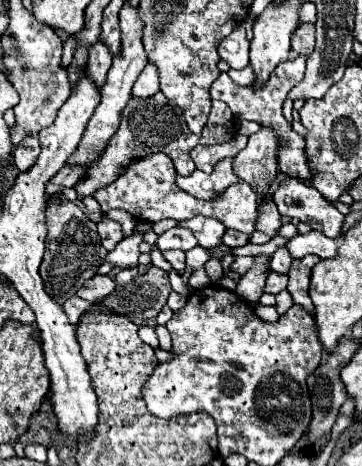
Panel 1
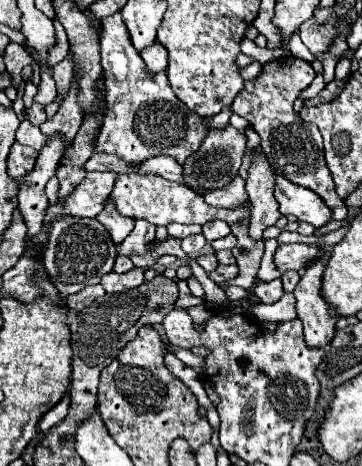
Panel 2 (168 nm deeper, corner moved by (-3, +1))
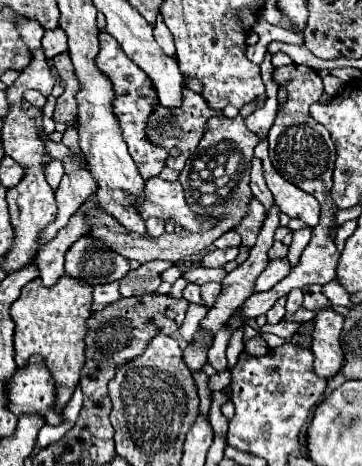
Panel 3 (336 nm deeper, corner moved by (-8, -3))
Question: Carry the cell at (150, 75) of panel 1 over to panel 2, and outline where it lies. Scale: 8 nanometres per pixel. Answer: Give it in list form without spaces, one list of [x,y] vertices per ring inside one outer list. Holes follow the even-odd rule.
[[[157,40],[141,52],[141,58],[145,60],[149,72],[163,72],[167,68],[167,50]]]

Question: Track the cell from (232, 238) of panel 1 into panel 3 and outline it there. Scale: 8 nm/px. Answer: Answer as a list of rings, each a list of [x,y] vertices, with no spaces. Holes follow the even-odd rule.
[[[224,248],[224,250],[212,250],[208,252],[204,258],[202,258],[202,266],[206,268],[218,268],[218,266],[224,266],[226,262],[234,260],[238,256],[240,248]]]

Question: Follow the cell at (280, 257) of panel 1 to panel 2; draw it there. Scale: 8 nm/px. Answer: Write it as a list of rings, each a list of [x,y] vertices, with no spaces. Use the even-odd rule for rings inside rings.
[[[289,270],[289,272],[285,272],[283,276],[281,276],[281,282],[283,282],[283,288],[285,288],[285,292],[293,292],[295,290],[295,286],[297,286],[297,282],[299,282],[299,272],[295,272],[295,270]]]

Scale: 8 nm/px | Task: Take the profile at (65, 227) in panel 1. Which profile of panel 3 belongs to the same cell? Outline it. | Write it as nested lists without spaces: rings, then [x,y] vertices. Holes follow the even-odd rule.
[[[82,236],[68,248],[66,276],[80,280],[90,286],[100,286],[108,282],[116,282],[128,274],[128,260],[114,250],[110,250],[102,240],[94,240],[92,236]]]

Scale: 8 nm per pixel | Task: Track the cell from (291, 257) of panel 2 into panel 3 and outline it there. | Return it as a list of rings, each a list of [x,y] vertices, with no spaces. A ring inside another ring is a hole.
[[[278,258],[278,260],[270,260],[270,264],[266,266],[264,274],[258,276],[256,280],[256,292],[262,290],[270,290],[278,280],[282,280],[284,276],[288,276],[290,272],[290,260],[288,258]]]

